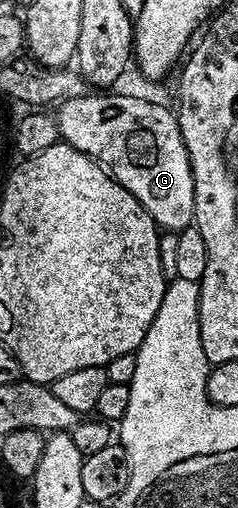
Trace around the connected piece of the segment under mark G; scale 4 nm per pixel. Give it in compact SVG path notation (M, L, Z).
M85 94L61 100L55 109L60 140L110 170L161 229L180 233L193 223L194 174L175 111L144 96Z

